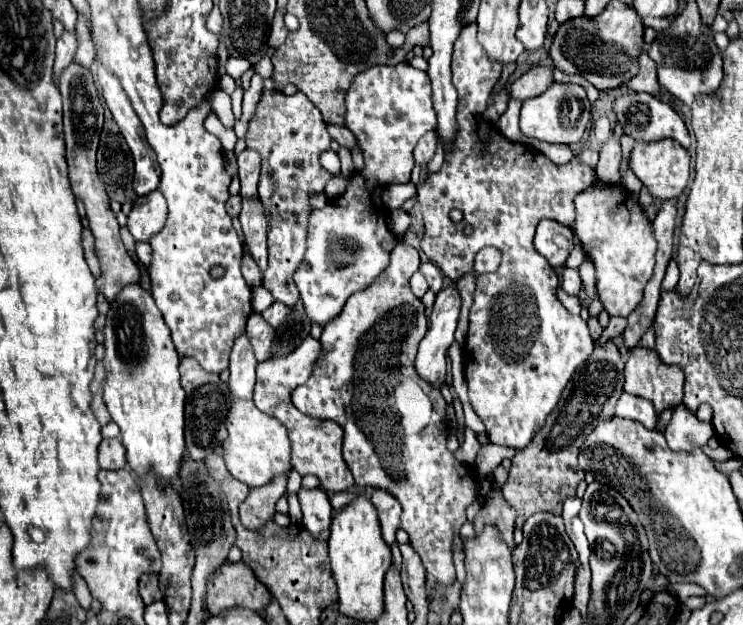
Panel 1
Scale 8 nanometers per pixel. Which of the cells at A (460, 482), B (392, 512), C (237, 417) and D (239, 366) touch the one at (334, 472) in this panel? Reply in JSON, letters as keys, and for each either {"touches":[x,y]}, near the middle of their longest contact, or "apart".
{"A":{"touches":[323,419]},"B":"apart","C":{"touches":[281,424]},"D":{"touches":[255,381]}}

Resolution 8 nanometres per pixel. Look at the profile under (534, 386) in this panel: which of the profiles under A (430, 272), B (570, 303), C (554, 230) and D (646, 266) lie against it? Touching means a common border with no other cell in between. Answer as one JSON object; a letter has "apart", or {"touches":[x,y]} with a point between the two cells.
{"A":{"touches":[439,268]},"B":{"touches":[563,304]},"C":{"touches":[534,236]},"D":{"touches":[574,200]}}

